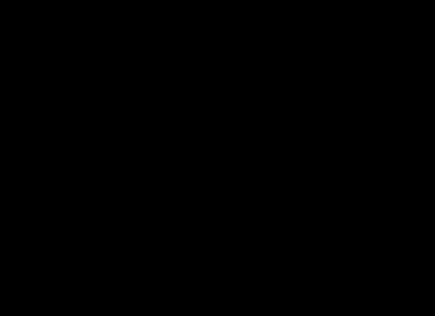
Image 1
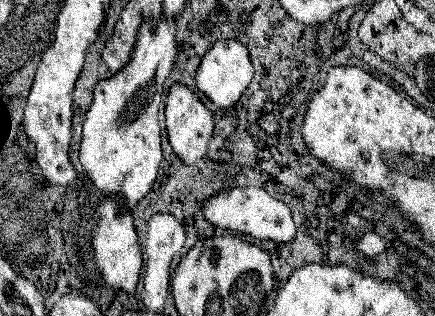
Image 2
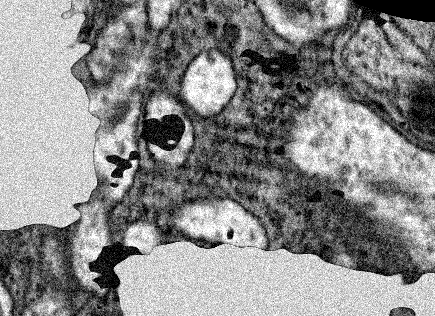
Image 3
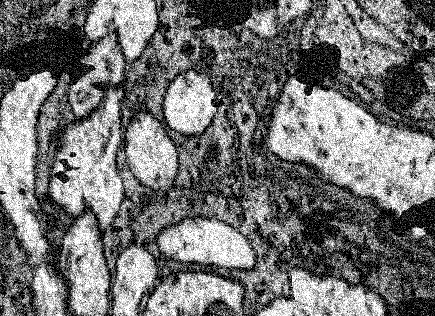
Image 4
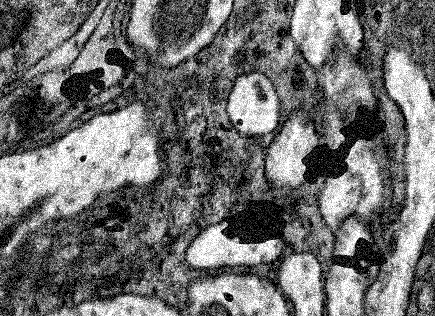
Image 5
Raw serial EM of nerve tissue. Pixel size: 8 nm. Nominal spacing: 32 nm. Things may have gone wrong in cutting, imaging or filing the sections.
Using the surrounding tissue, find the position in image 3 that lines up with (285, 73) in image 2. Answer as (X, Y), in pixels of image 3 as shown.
(266, 89)

